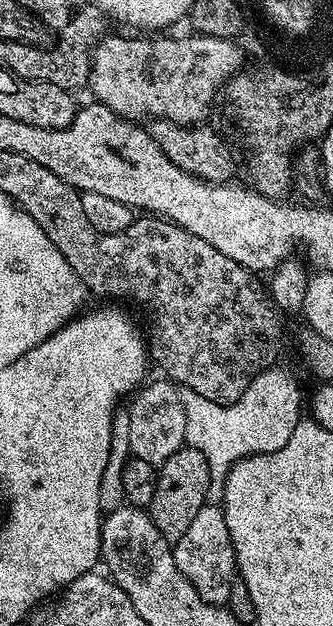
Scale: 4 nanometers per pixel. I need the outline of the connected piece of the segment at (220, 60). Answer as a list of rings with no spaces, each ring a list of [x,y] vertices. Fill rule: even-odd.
[[[105,36],[97,42],[88,77],[91,97],[120,118],[168,118],[180,126],[203,123],[208,109],[213,109],[218,88],[228,81],[228,71],[240,62],[240,53],[234,48],[236,42],[205,36],[136,37],[140,38]]]

